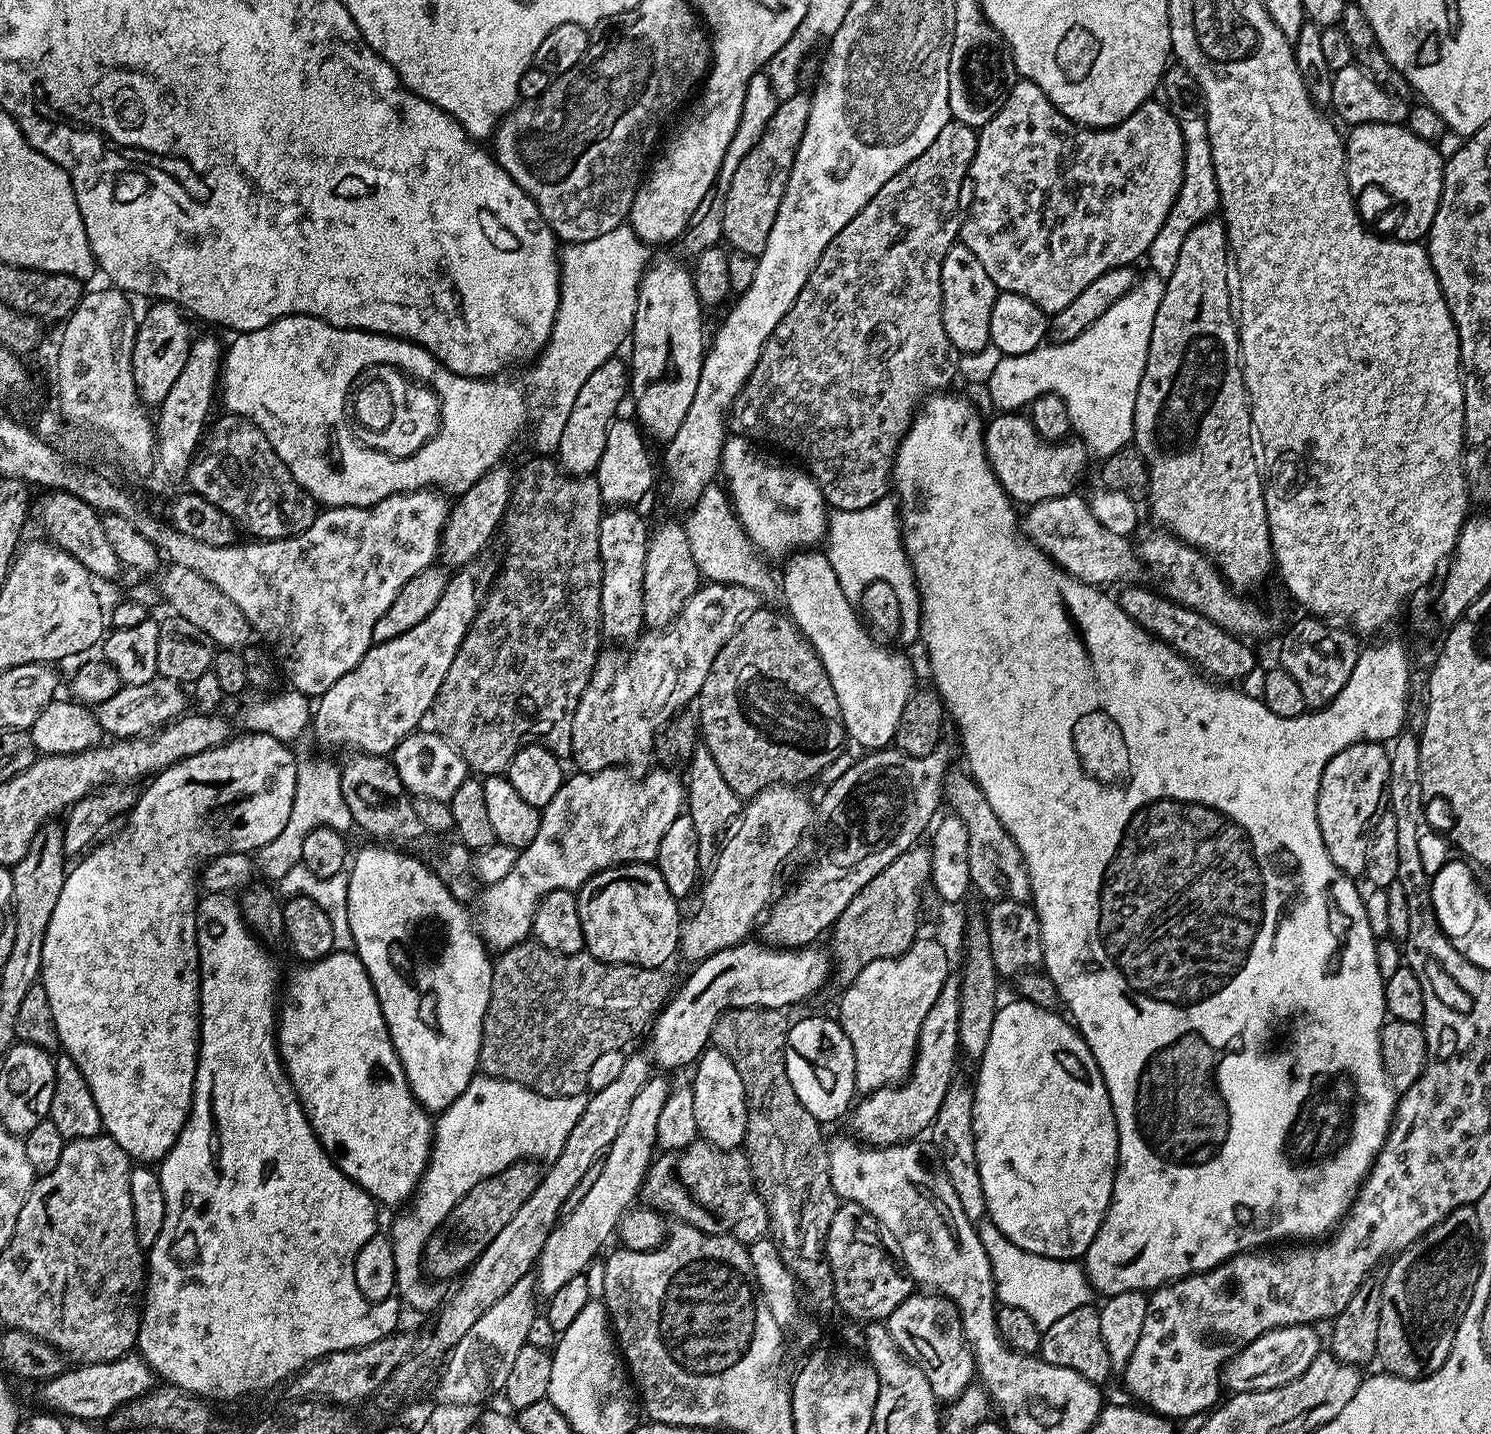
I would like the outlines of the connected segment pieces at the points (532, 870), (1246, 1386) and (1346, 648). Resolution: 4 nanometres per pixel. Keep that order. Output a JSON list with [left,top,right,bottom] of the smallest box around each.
[[474,766,686,953],[1223,1324,1322,1394],[1279,614,1362,710]]

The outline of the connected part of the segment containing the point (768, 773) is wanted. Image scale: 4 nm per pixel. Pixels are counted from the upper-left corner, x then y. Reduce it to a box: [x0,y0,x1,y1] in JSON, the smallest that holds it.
[698,606,846,798]

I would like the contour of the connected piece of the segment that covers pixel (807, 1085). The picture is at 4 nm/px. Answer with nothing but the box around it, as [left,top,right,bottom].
[786,1014,857,1122]

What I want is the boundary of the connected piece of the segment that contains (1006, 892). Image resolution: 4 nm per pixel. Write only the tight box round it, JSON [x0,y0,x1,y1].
[943,771,1032,901]

